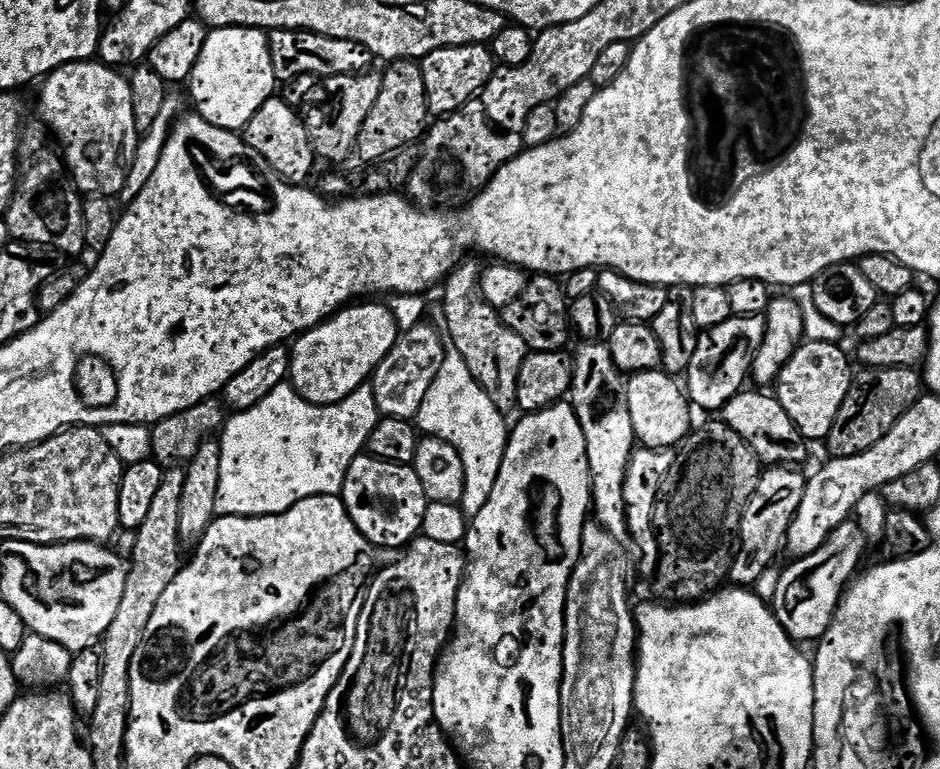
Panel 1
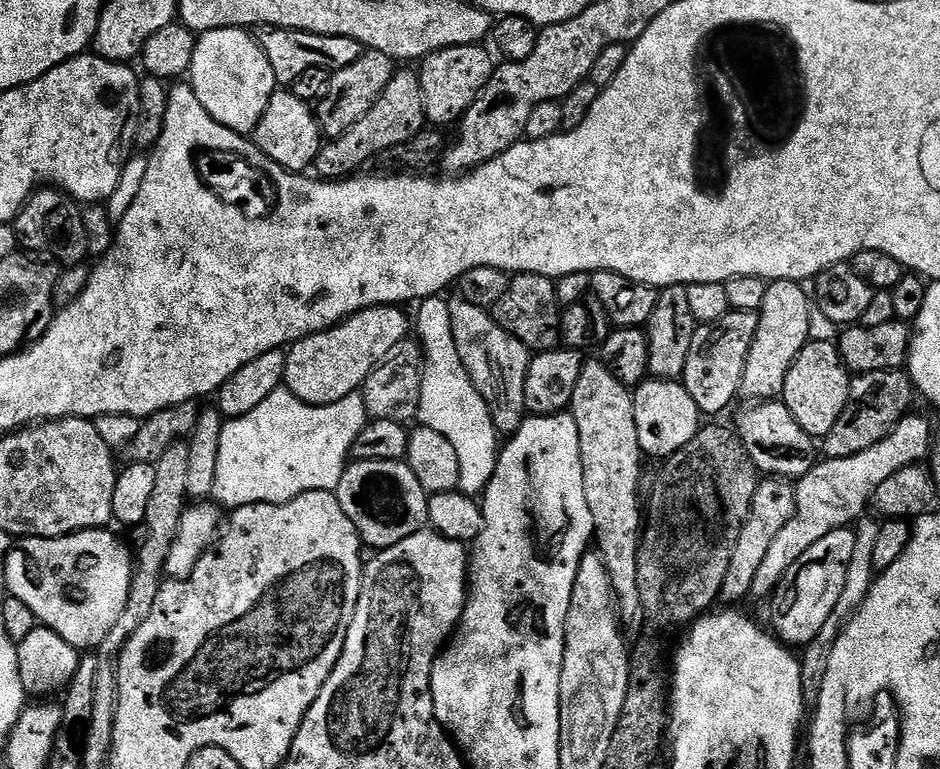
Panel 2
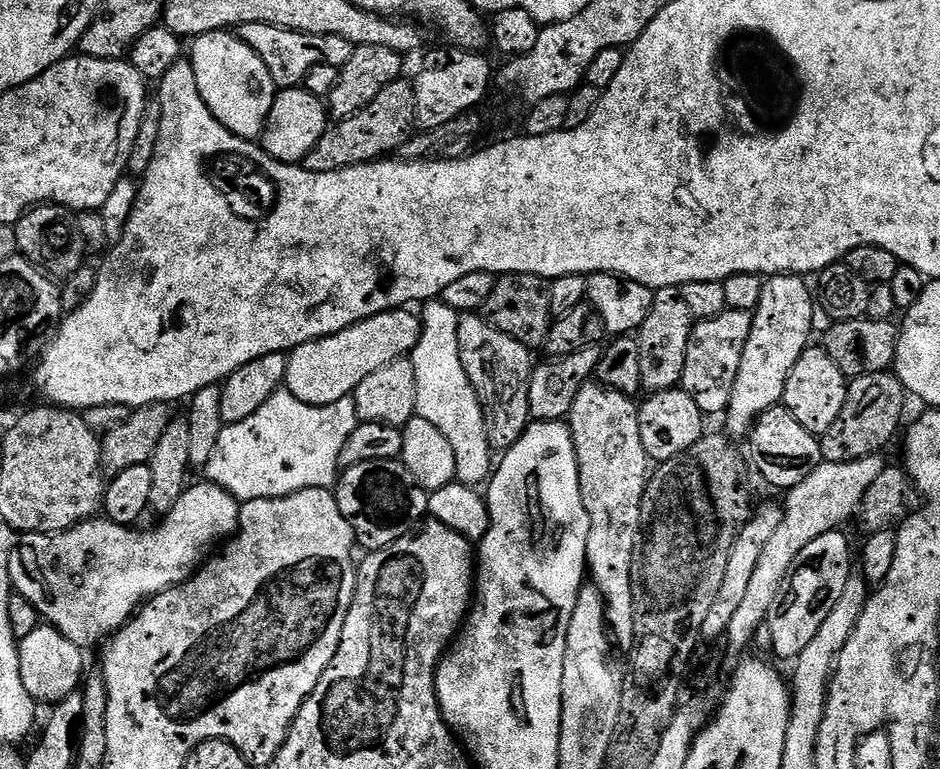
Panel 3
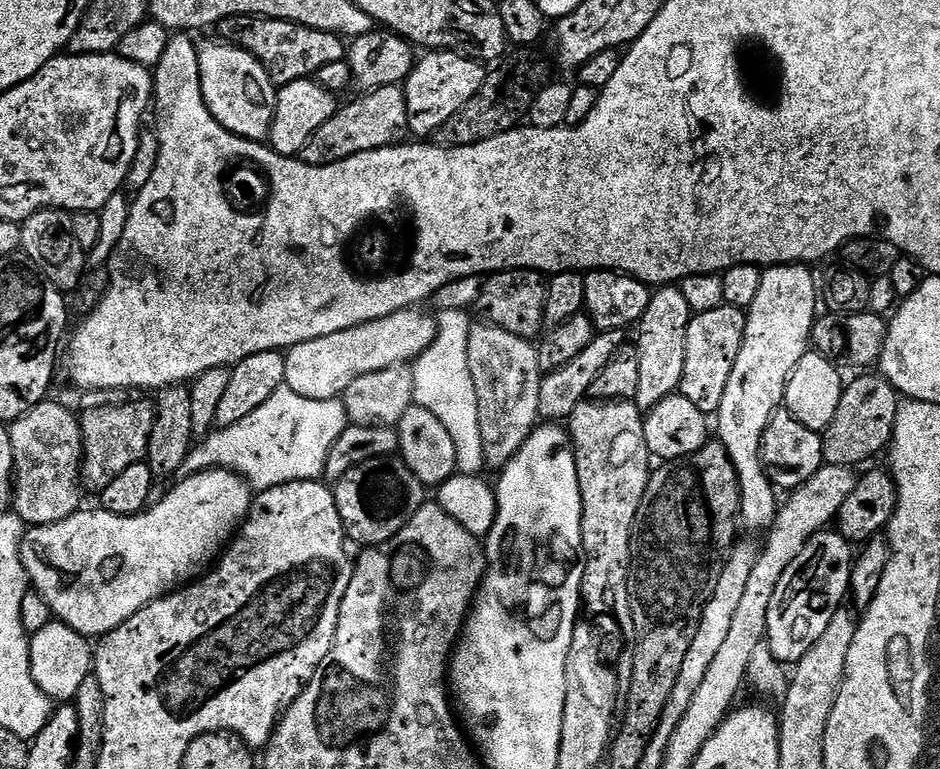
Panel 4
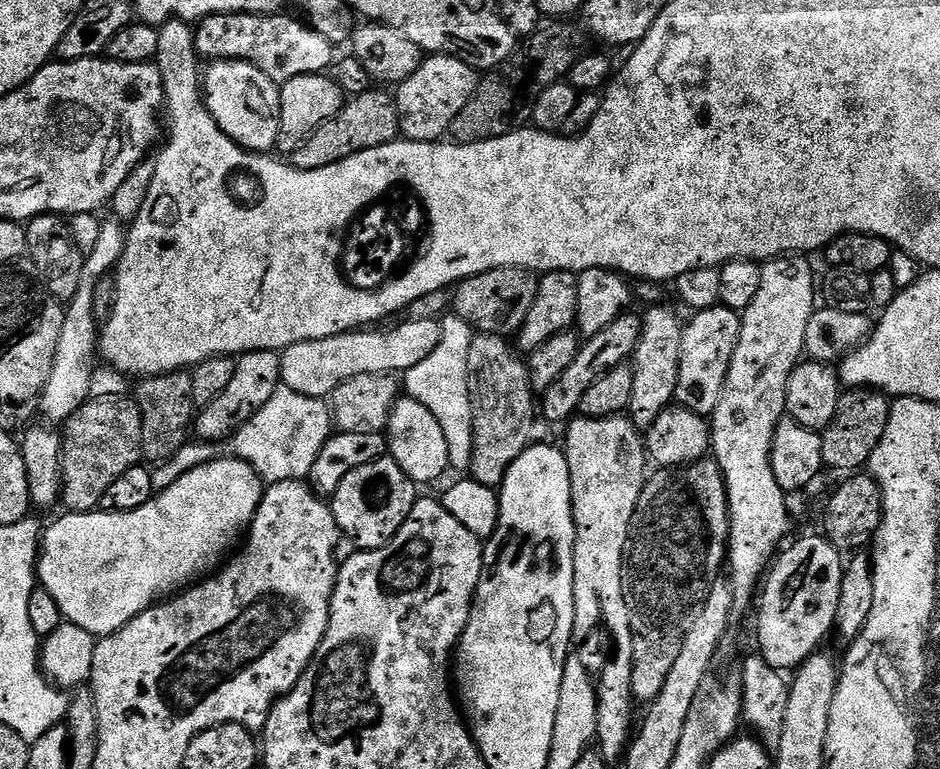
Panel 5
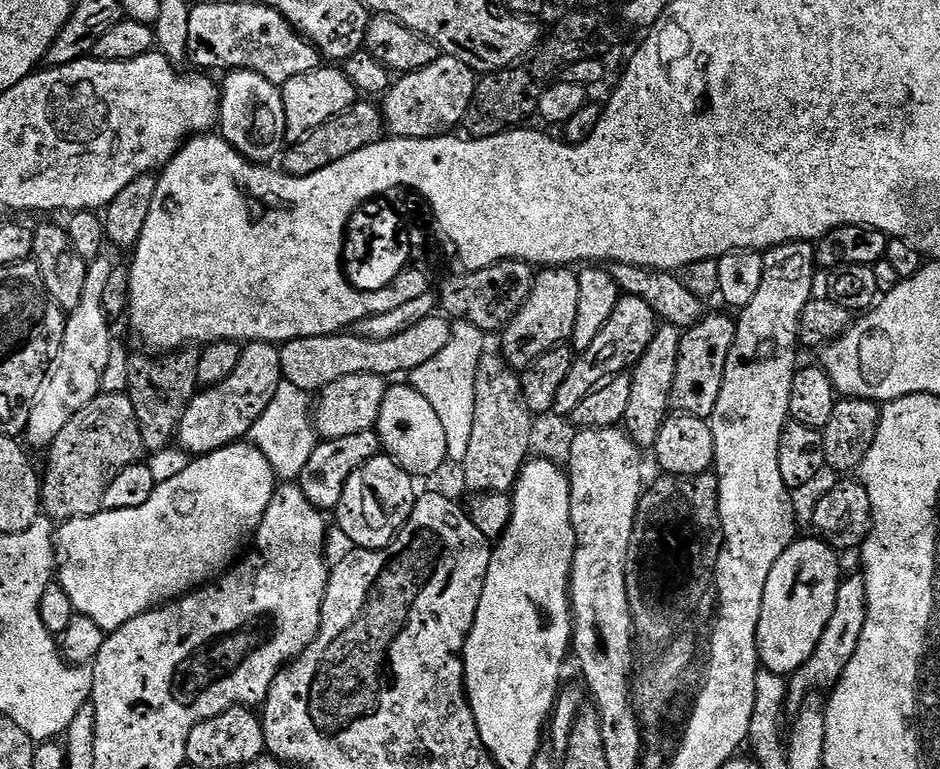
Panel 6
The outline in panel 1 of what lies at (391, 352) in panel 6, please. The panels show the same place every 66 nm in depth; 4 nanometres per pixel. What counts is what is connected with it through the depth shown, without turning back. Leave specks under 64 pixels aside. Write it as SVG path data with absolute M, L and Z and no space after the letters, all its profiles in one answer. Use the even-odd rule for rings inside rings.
M356 302L351 306L345 306L335 316L329 316L317 328L301 332L299 336L295 337L290 348L292 357L290 383L299 396L306 398L306 402L311 404L342 402L350 394L354 394L354 390L365 387L369 383L372 373L382 362L382 358L386 358L386 354L390 354L390 350L396 345L396 340L400 337L402 329L396 325L394 314L387 303L372 303L376 302Z

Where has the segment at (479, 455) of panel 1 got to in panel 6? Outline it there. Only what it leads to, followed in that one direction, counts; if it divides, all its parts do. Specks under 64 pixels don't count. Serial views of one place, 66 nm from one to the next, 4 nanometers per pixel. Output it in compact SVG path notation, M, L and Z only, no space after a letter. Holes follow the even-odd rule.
M456 322L452 324L450 342L446 342L446 350L442 350L430 362L418 366L410 374L413 388L434 406L442 421L446 433L446 450L448 460L462 462L466 458L466 449L470 446L470 434L474 430L474 398L476 397L476 375L480 359L486 354L484 348L486 334L472 324Z

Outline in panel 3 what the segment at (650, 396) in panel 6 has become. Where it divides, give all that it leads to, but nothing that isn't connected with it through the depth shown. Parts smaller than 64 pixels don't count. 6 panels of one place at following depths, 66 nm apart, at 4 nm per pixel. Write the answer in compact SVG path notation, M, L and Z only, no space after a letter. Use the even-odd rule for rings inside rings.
M658 288L654 291L654 306L642 322L638 339L642 350L641 389L651 394L675 388L682 378L686 366L686 346L690 342L693 318L679 288Z

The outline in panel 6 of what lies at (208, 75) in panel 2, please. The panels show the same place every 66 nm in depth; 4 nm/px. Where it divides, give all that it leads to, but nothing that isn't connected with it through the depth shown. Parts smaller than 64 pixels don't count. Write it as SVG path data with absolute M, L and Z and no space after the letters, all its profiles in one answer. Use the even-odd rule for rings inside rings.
M232 70L225 76L228 77L224 84L222 80L220 88L219 135L235 152L251 160L253 164L271 165L272 159L276 155L277 159L285 151L284 140L288 136L281 89L257 72Z

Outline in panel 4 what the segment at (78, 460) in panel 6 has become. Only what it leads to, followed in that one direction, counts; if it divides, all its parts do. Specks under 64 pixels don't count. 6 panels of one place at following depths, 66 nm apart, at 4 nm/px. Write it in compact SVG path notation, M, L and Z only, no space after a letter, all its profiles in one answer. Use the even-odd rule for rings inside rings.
M132 400L129 404L112 404L109 408L92 408L79 417L84 460L80 464L83 487L98 494L126 470L147 457L150 434L156 421L156 405L149 400Z

